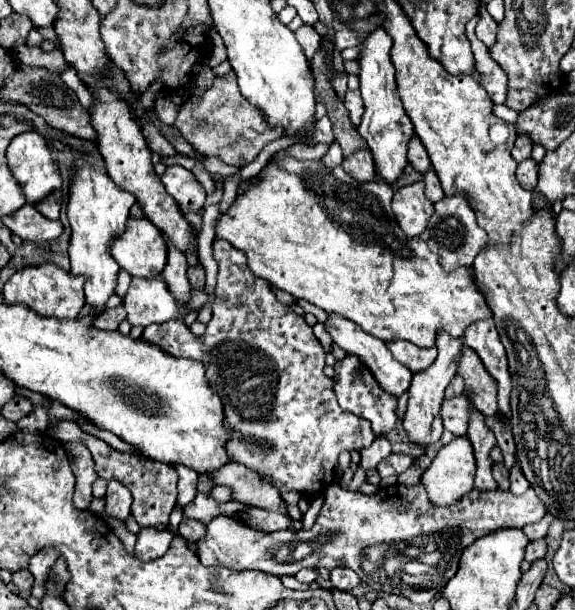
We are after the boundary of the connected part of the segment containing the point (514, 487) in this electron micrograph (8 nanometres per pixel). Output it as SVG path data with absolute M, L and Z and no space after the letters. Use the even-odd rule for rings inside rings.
M513 464L513 468L511 468L511 488L509 488L509 490L511 490L513 494L523 494L527 488L529 488L529 484L525 482L523 472L519 470L517 464Z

